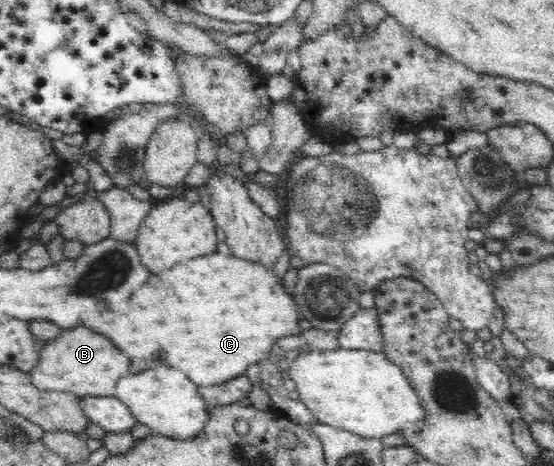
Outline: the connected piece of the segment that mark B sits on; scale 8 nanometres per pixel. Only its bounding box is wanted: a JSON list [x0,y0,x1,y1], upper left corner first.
[30,326,131,397]

